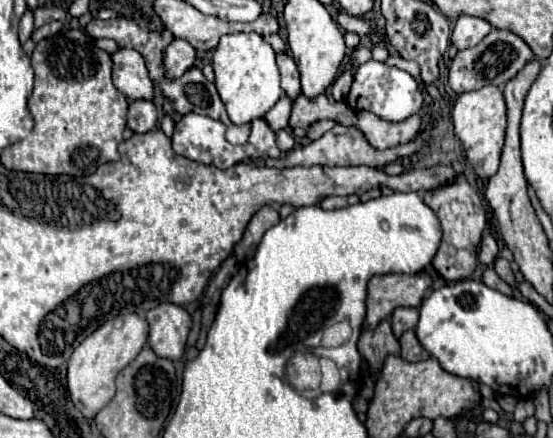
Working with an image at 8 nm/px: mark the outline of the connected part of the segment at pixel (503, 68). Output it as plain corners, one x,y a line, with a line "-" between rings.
492,29
476,47
458,51
454,61
450,63
450,87
456,93
474,91
484,85
502,87
506,79
512,79
514,75
518,75
518,71
522,71
522,67
526,67
530,59
534,59
534,53
518,35
514,35
512,31

